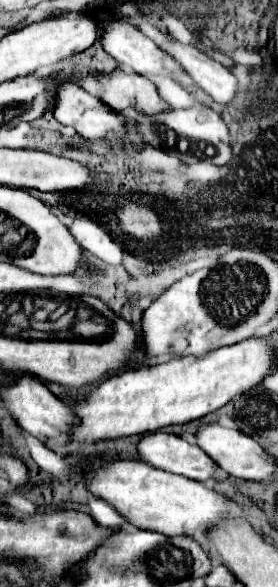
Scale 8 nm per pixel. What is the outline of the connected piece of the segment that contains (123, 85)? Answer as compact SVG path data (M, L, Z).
M114 70L112 74L100 76L98 80L104 86L102 100L116 112L130 108L144 116L156 116L160 112L172 110L170 104L160 98L156 86L140 74L126 74L122 70Z

